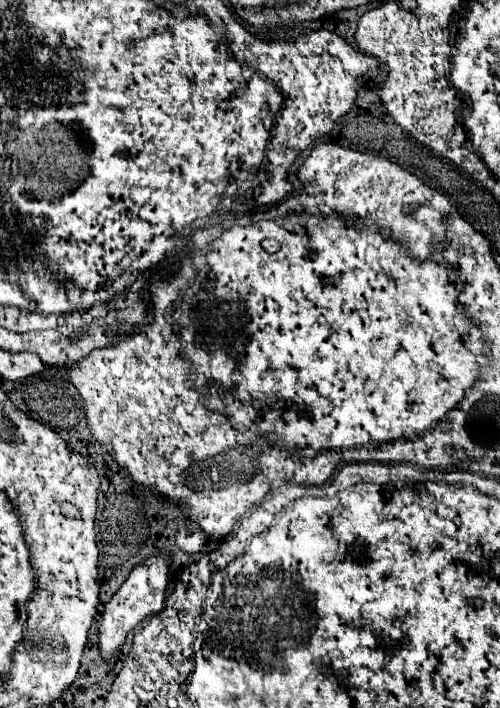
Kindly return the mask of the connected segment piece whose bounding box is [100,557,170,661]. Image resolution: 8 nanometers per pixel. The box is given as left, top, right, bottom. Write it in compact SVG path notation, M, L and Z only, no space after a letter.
M148 557L144 563L136 565L124 585L116 591L116 595L106 603L100 623L100 655L104 661L114 661L126 643L128 633L146 617L158 613L164 607L164 593L168 585L168 557Z

